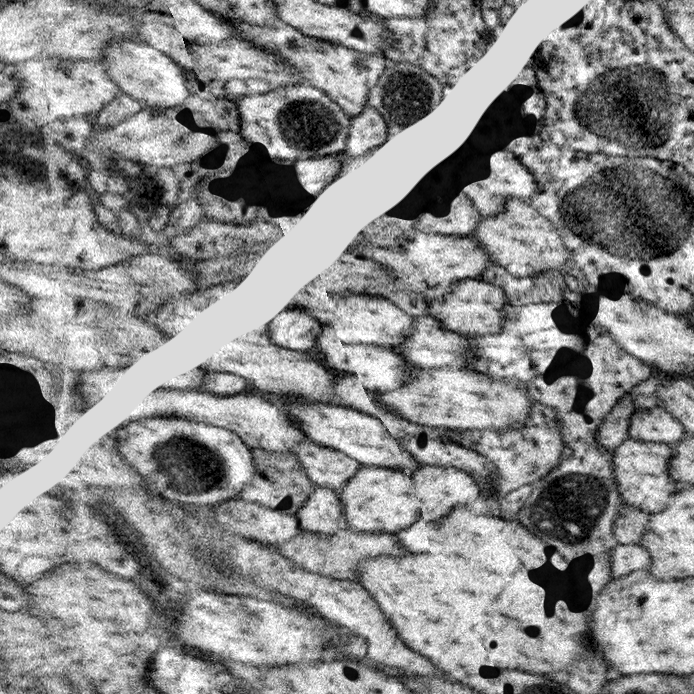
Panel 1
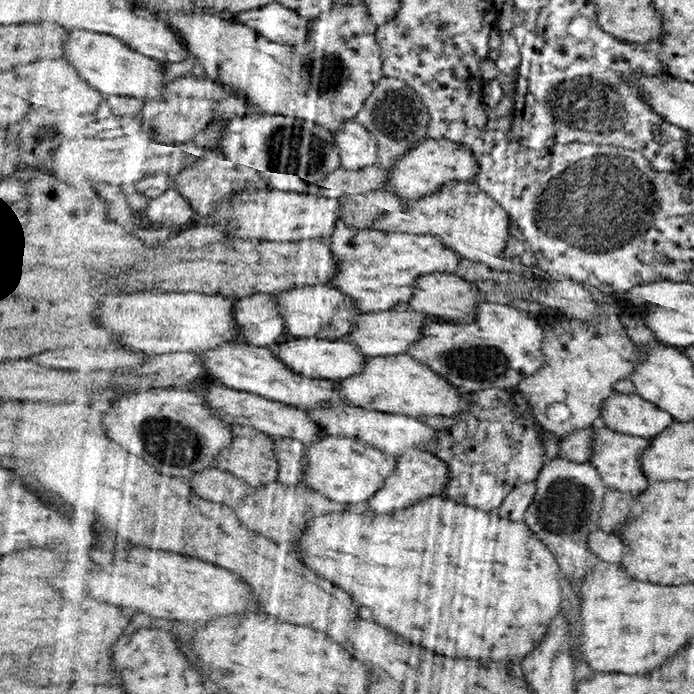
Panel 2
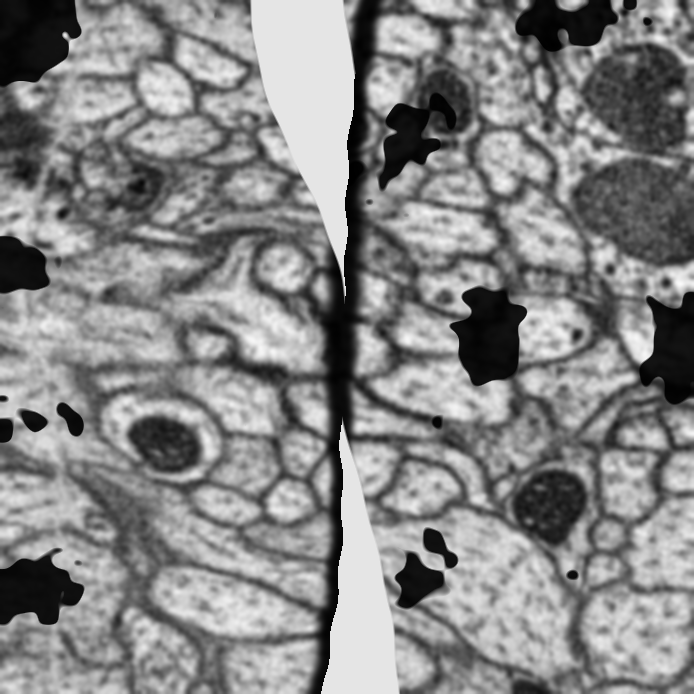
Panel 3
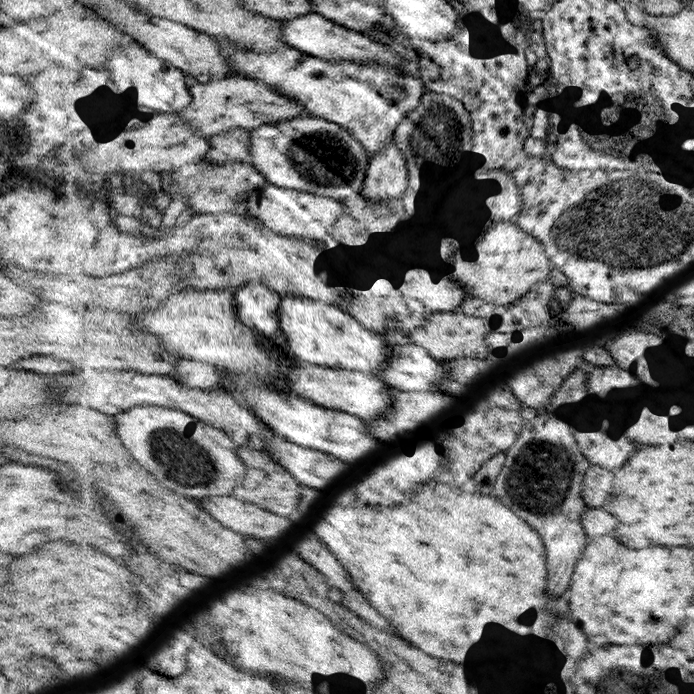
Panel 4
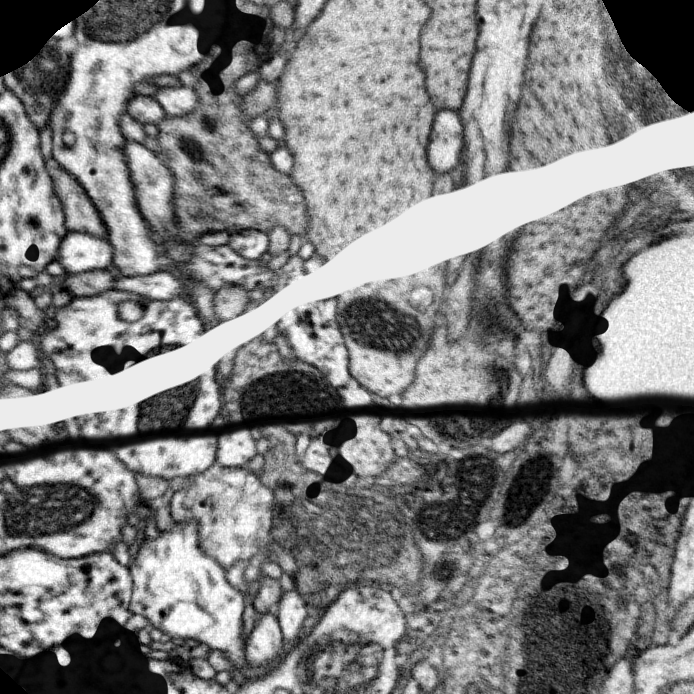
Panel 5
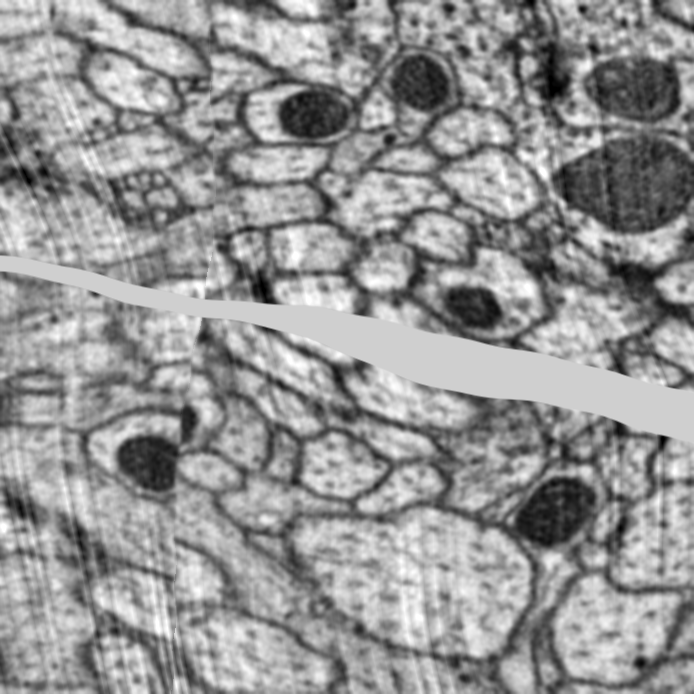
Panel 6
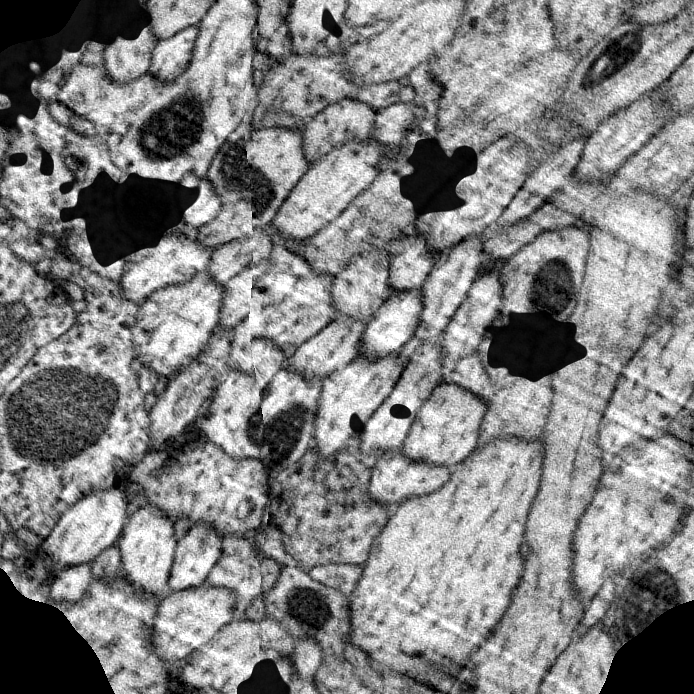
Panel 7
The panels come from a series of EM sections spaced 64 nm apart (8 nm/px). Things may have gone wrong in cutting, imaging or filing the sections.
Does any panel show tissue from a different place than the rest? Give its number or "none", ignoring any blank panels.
5

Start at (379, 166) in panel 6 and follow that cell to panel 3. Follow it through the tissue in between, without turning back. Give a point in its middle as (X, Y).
(467, 189)

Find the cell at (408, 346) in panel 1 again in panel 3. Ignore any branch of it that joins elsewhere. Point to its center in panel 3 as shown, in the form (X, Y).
(418, 328)

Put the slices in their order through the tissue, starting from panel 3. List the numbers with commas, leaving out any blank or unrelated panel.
3, 1, 4, 6, 2, 7

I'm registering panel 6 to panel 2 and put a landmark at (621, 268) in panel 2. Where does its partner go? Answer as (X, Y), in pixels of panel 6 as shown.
(646, 244)

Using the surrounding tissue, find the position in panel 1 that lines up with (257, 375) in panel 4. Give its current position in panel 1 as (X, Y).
(276, 383)

